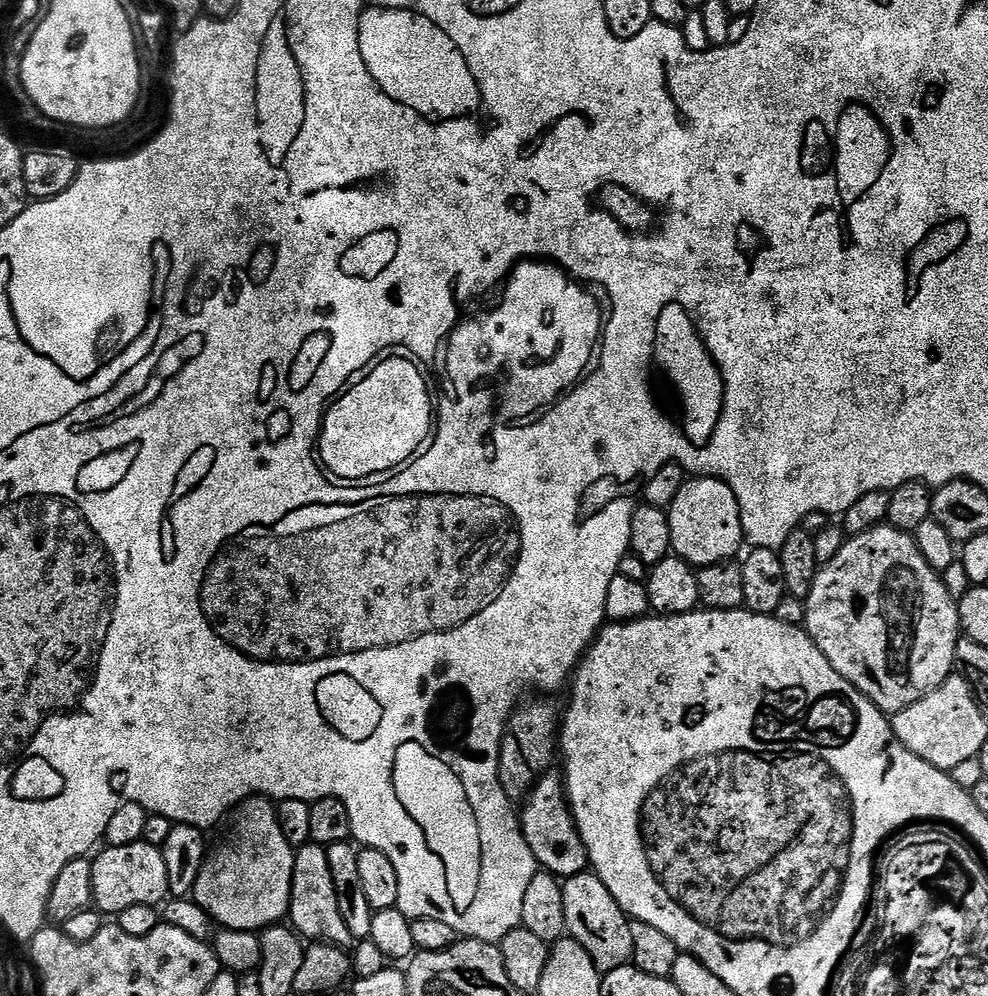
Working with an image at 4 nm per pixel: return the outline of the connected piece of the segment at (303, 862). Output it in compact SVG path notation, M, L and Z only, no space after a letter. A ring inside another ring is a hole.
M311 842L295 849L294 878L292 879L292 902L290 905L290 924L305 941L321 944L334 944L337 948L347 949L353 943L350 930L346 930L346 921L342 919L342 910L338 910L338 894L334 894L334 878L330 878L328 849L323 844Z

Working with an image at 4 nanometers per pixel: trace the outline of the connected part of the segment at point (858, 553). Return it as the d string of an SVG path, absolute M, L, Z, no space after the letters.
M887 522L879 524L877 528L872 528L869 532L845 539L837 556L817 571L814 586L803 604L804 621L802 624L809 638L818 646L818 650L822 650L822 654L828 659L830 666L834 666L834 670L838 670L838 674L842 674L842 678L846 678L855 686L864 695L864 699L876 705L881 713L895 714L906 710L906 706L914 706L914 702L926 698L934 690L938 690L938 686L942 686L942 682L946 682L946 678L953 675L954 669L957 667L956 647L962 635L958 601L946 590L943 575L935 572L930 566L930 562L926 562L926 558L922 558L922 550L918 550L915 535L898 530Z

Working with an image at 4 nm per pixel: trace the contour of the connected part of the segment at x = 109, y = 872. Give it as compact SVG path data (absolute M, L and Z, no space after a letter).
M141 842L117 848L105 847L103 851L97 851L92 860L92 902L101 913L118 914L130 906L160 906L169 899L166 858L159 847Z

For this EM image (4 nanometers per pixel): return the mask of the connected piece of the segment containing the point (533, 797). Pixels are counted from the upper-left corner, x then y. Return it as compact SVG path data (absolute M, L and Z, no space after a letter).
M556 770L545 773L525 797L522 808L522 827L527 845L536 858L537 865L555 874L561 880L589 869L588 851L566 801L563 775Z

